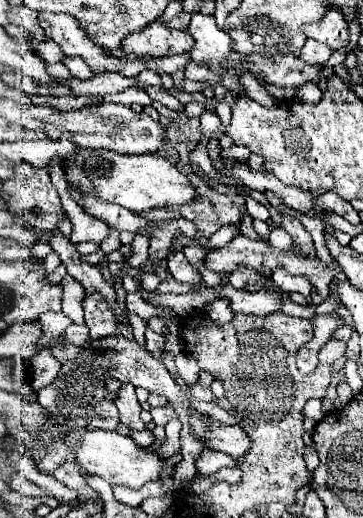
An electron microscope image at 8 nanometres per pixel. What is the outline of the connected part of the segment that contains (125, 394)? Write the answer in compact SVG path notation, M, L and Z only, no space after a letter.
M122 385L120 391L116 393L116 399L114 399L118 411L120 411L120 421L124 425L128 425L130 429L146 429L146 423L140 419L140 413L142 413L142 407L138 403L138 397L134 393L134 387L130 385Z

